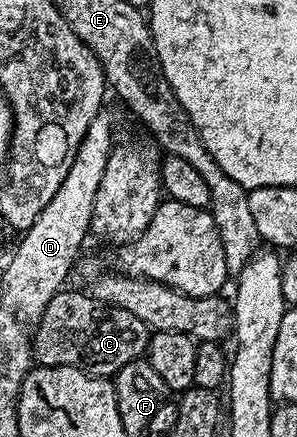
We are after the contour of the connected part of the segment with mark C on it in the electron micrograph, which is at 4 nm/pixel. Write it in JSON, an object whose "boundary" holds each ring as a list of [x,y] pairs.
{"boundary":[[[61,290],[50,298],[50,302],[44,310],[34,328],[32,341],[32,359],[37,365],[49,368],[50,366],[76,366],[84,372],[91,372],[94,376],[105,378],[115,377],[126,362],[134,362],[141,359],[148,350],[148,337],[150,329],[142,322],[142,318],[134,318],[130,310],[113,308],[110,304],[103,304],[95,296],[84,292],[68,292]]]}

